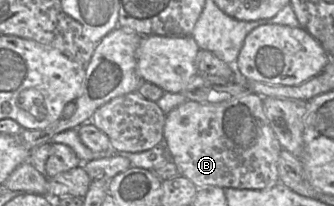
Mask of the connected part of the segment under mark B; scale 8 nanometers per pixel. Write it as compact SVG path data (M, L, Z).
M248 93L220 104L206 105L186 101L169 112L164 124L163 144L168 157L175 163L178 174L189 179L198 189L216 186L223 189L262 190L280 182L277 162L283 148L265 116L263 99L262 96Z

